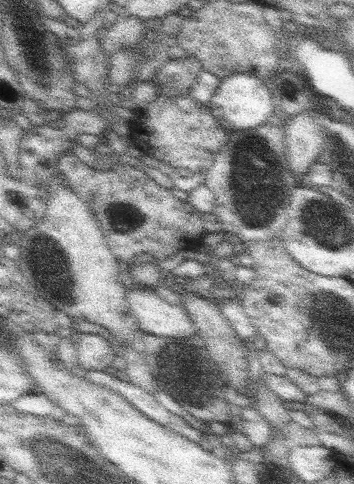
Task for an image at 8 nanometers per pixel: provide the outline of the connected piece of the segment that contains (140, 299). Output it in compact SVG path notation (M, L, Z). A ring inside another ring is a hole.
M130 286L124 294L128 310L134 312L140 330L160 338L190 338L198 334L196 324L190 320L182 306L172 306L158 298L154 290Z

